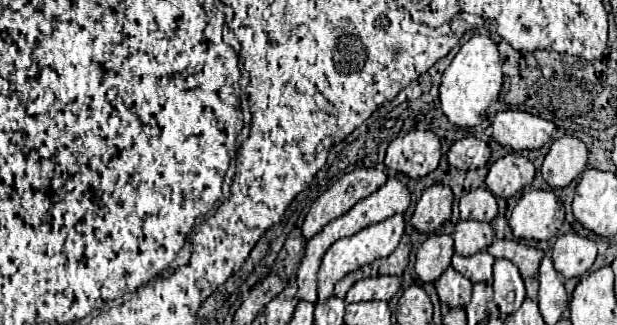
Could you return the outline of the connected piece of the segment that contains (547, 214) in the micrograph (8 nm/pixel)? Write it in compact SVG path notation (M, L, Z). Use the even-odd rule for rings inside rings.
M529 190L513 208L509 226L515 238L549 240L561 230L563 220L563 204L551 190Z

